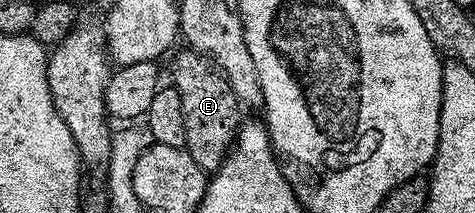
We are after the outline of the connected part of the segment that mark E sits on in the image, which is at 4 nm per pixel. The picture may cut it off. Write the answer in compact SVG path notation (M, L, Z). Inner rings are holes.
M184 50L173 60L173 80L171 86L179 94L183 102L183 122L185 123L185 149L189 151L190 161L197 164L206 174L212 174L221 167L221 161L227 155L227 149L234 139L239 127L237 120L237 108L239 101L237 95L231 90L227 78L218 69L213 67L213 61L208 56L202 56L200 52Z

